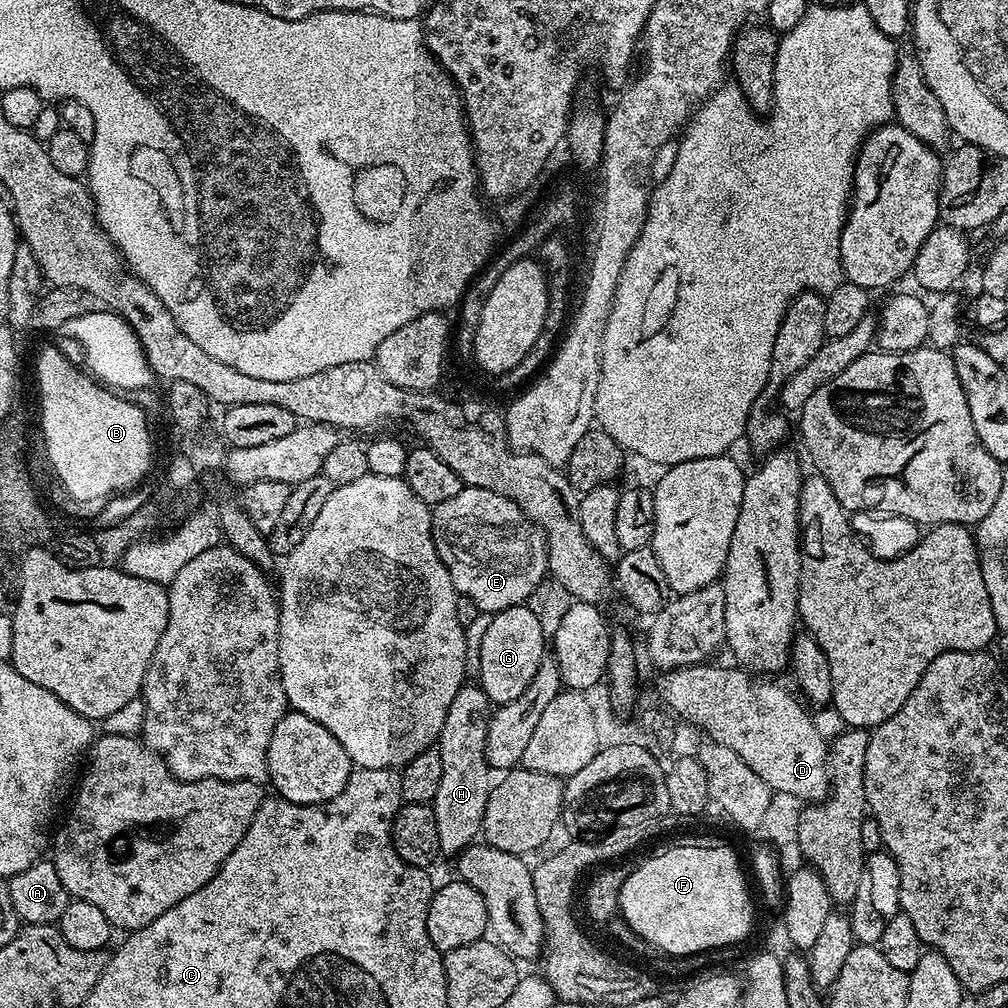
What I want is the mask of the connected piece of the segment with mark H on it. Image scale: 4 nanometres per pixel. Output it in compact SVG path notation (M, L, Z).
M465 683L458 690L458 694L454 694L454 702L450 702L450 710L446 714L446 722L442 726L438 741L442 758L442 778L438 781L438 790L431 805L434 822L438 822L440 856L444 858L459 856L481 835L484 827L484 811L490 787L490 769L484 759L490 701L482 689L471 683Z

